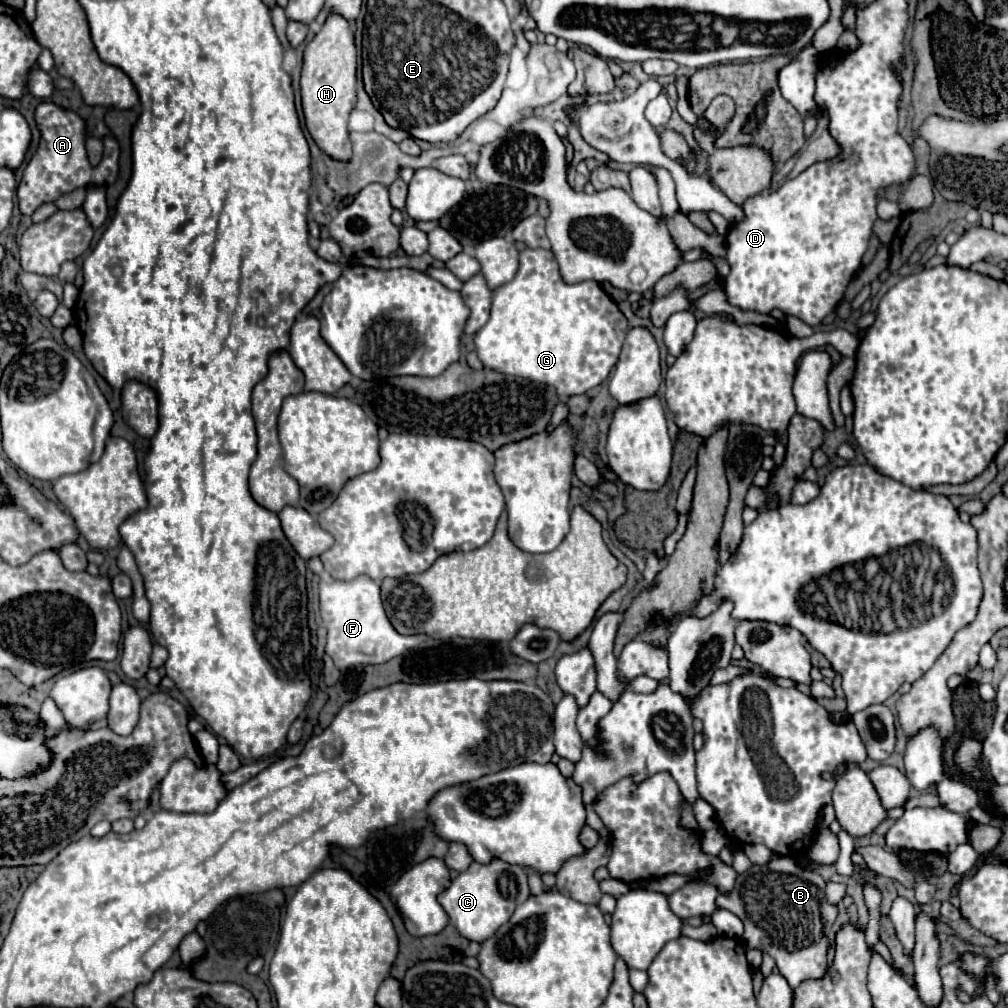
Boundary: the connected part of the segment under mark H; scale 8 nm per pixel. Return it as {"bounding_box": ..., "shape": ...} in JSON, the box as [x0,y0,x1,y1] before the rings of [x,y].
{"bounding_box":[300,14,356,162],"shape":[[[330,14],[322,30],[306,46],[300,90],[306,128],[316,146],[326,156],[340,162],[348,162],[352,158],[352,146],[346,124],[356,104],[356,50],[350,24],[342,16]]]}

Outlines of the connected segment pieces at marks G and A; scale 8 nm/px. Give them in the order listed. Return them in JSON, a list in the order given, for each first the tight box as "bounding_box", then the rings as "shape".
[{"bounding_box":[474,248,626,398],"shape":[[[524,248],[520,252],[520,268],[514,280],[494,290],[490,320],[476,332],[474,344],[478,358],[486,368],[554,386],[560,398],[568,398],[586,394],[590,388],[608,378],[620,356],[626,332],[626,316],[598,282],[588,280],[580,284],[566,284],[558,274],[558,262],[550,250]]]},{"bounding_box":[18,104,118,216],"shape":[[[40,104],[36,110],[36,124],[42,134],[38,152],[32,156],[30,164],[24,170],[22,182],[18,186],[18,206],[20,212],[30,216],[44,202],[54,202],[58,196],[72,192],[80,186],[110,186],[118,174],[118,142],[112,136],[104,138],[104,158],[94,168],[90,166],[84,150],[84,122],[78,114],[64,110],[56,104]]]}]

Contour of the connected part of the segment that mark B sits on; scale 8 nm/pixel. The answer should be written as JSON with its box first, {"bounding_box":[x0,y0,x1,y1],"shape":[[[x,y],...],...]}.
{"bounding_box":[716,856,838,990],"shape":[[[774,856],[768,864],[740,874],[732,896],[718,896],[716,908],[726,908],[744,922],[744,946],[770,954],[790,988],[796,990],[804,980],[824,978],[828,970],[826,954],[838,908],[826,902],[824,886],[826,882],[814,870],[804,870],[790,856]]]}

